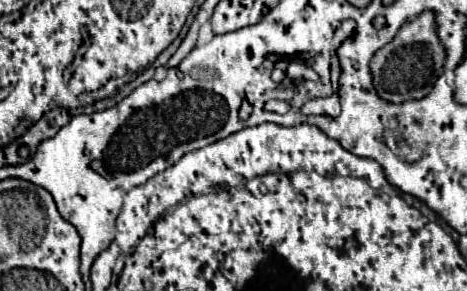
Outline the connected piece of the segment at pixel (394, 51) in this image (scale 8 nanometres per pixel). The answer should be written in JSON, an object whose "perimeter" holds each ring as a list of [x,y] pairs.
{"perimeter":[[[426,11],[408,25],[402,25],[398,35],[372,57],[370,61],[372,85],[378,97],[390,103],[422,99],[432,91],[434,81],[442,73],[442,65],[444,65],[444,49],[434,29],[434,15]]]}

